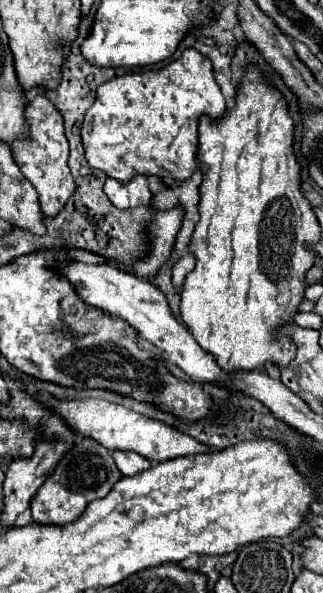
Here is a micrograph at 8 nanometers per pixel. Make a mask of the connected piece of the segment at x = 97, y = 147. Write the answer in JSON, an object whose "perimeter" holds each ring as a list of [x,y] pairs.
{"perimeter":[[[185,49],[183,55],[163,67],[161,71],[147,71],[143,75],[115,77],[97,89],[95,103],[85,113],[85,127],[81,137],[85,145],[85,159],[91,167],[101,169],[109,177],[127,183],[135,175],[155,175],[159,179],[187,181],[197,171],[197,127],[203,115],[217,121],[225,113],[223,93],[213,77],[213,67],[207,57],[195,49]]]}

